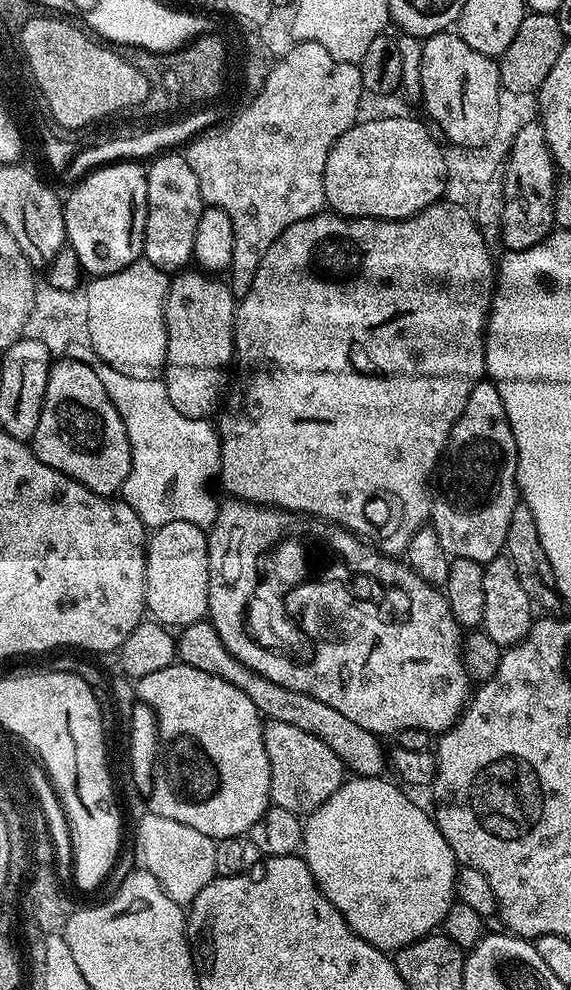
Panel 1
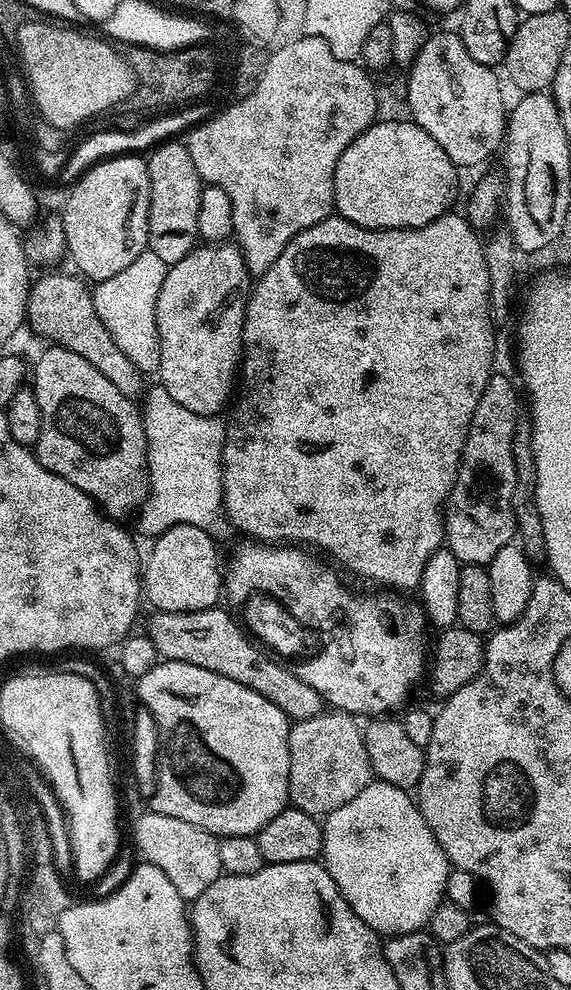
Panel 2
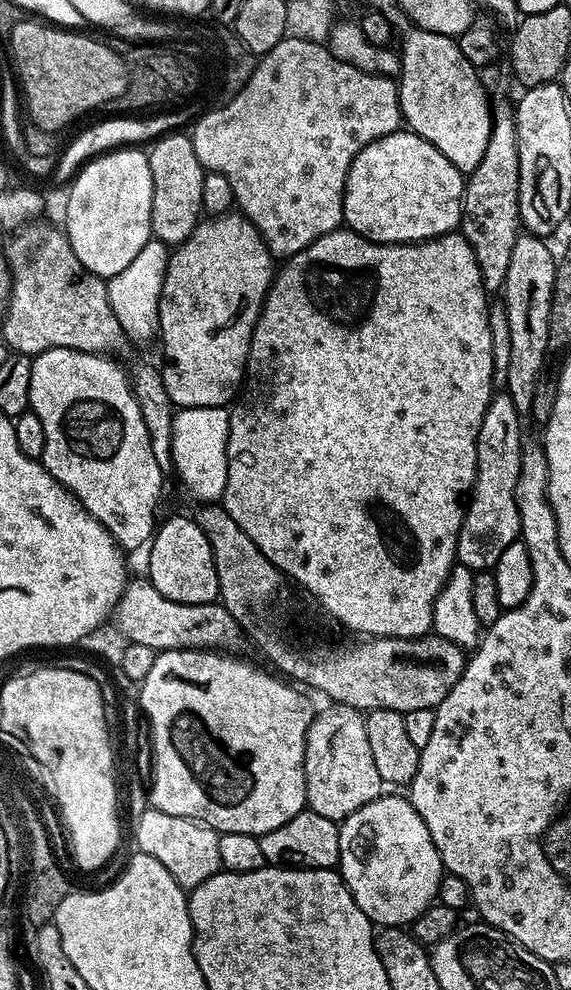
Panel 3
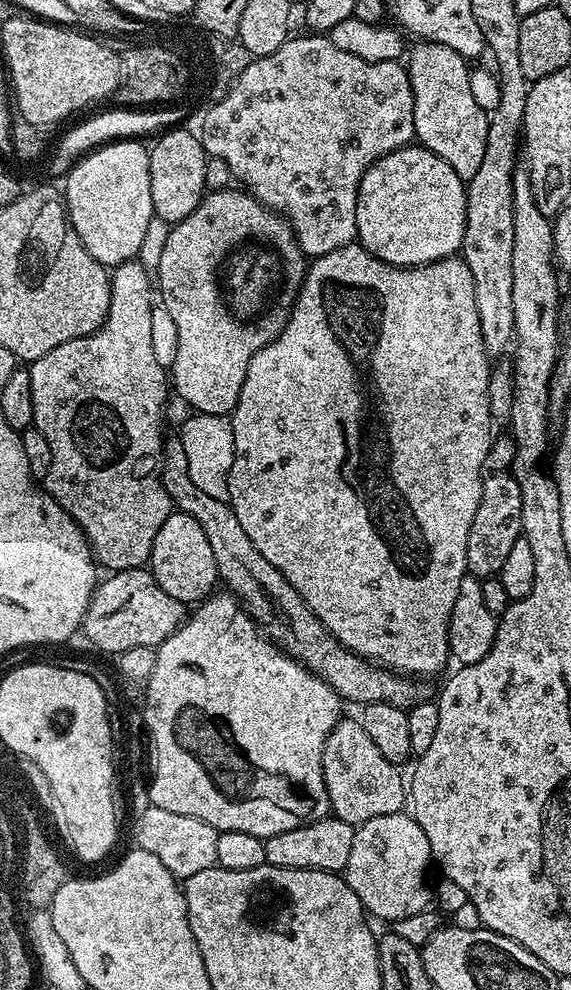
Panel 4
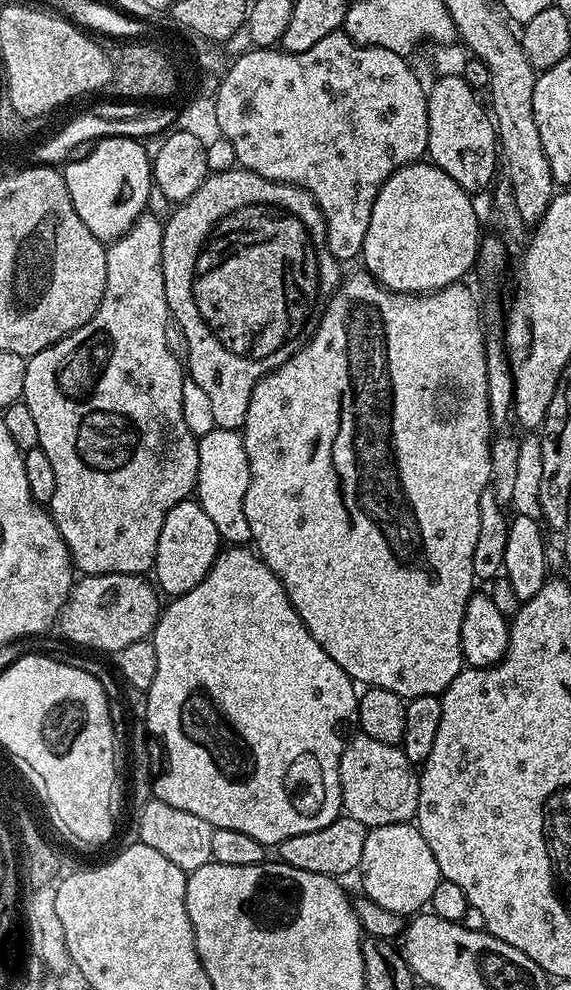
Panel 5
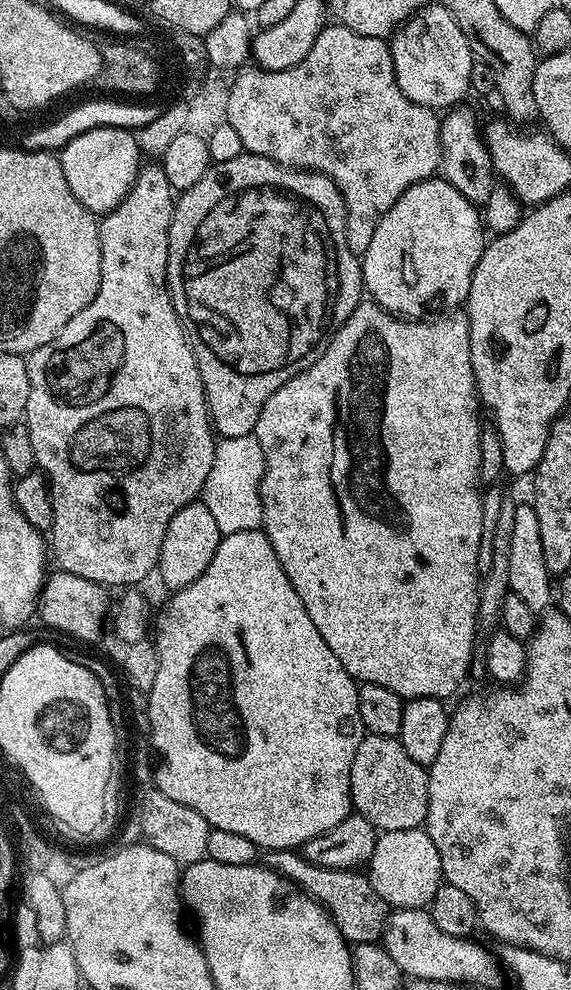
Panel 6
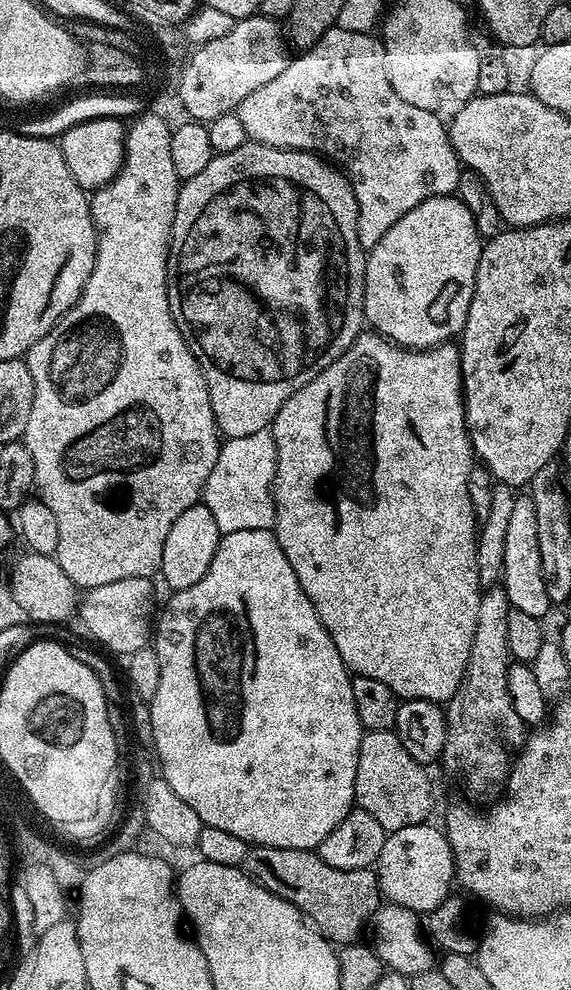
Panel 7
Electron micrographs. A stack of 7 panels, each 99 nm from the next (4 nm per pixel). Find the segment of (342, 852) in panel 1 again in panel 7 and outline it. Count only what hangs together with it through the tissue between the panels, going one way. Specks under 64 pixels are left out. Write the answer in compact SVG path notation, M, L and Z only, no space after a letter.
M425 822L406 826L397 832L389 832L384 837L382 854L374 865L374 871L380 877L380 891L393 904L400 904L417 914L427 914L435 910L454 888L456 862L452 857L450 842L439 827L431 828L431 823Z

